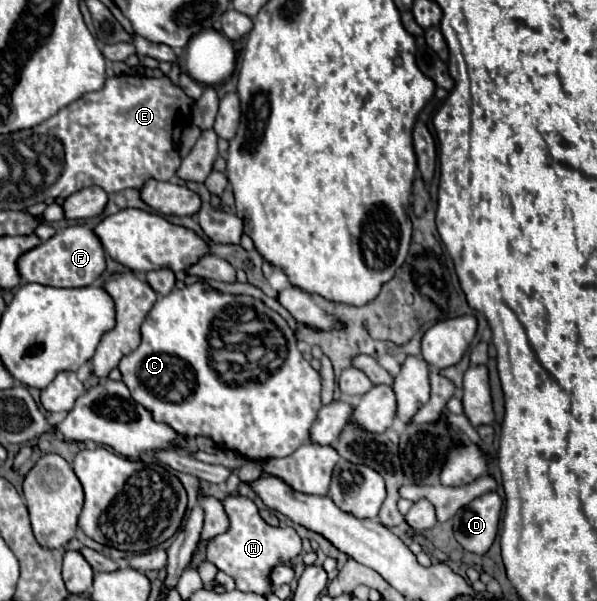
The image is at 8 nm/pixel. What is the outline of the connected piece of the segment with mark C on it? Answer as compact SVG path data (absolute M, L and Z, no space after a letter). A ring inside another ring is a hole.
M195 283L185 289L173 289L169 295L157 299L149 315L145 317L141 325L143 341L133 351L133 355L127 355L119 363L119 371L123 375L123 383L129 387L133 399L141 403L143 407L149 407L153 411L153 419L161 423L169 423L175 431L185 431L191 437L205 435L211 437L217 445L233 449L253 461L265 461L269 457L285 457L291 455L297 447L309 441L309 429L317 417L317 411L321 409L321 381L319 373L303 359L301 351L297 349L297 339L293 335L293 329L287 325L287 321L275 313L269 313L269 307L265 307L261 301L253 297L235 297L219 291L209 291L203 285ZM221 311L237 311L237 319L265 319L269 317L269 327L265 327L269 333L265 333L263 343L267 353L257 361L251 369L251 377L237 375L233 383L225 383L217 371L209 363L209 343L207 333L213 323L213 319Z

